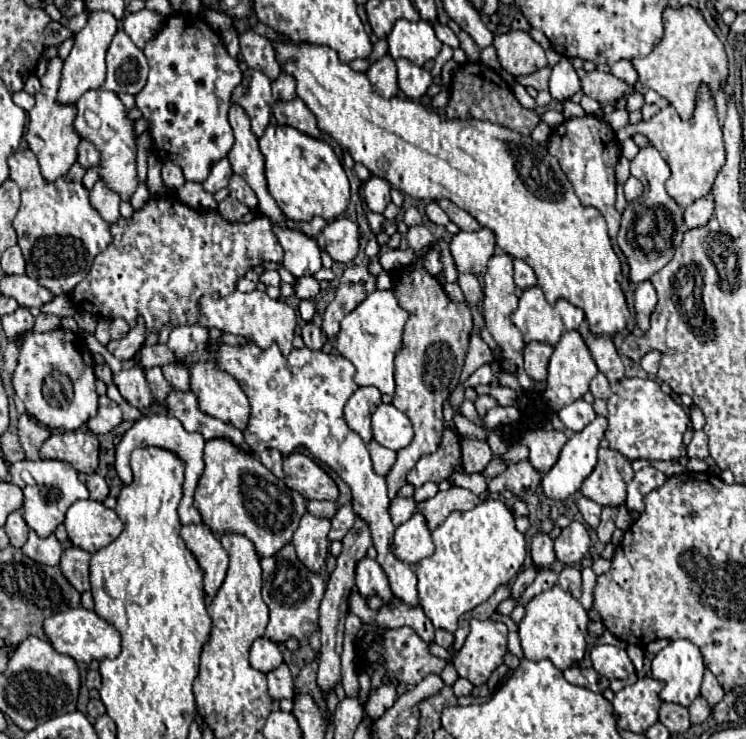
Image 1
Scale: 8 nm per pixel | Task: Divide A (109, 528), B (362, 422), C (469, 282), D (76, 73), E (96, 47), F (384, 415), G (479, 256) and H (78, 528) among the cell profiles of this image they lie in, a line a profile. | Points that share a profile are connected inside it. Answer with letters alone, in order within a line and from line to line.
A H
B
C
D E
F
G

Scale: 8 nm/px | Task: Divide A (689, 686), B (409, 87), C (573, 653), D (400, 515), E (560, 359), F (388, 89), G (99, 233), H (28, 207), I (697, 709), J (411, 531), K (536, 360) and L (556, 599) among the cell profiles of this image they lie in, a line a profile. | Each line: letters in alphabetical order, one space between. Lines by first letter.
A
B
C L
D
E
F
G H
I
J
K

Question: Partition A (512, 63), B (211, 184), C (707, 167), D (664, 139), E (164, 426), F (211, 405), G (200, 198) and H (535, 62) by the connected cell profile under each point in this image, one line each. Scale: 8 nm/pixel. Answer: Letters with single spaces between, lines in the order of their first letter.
A H
B
C D
E
F
G

